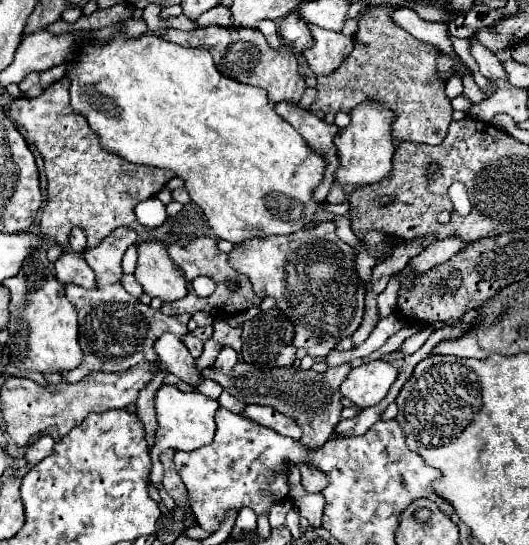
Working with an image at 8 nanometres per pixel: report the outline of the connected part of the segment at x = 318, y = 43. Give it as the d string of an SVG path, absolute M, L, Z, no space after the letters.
M308 24L310 34L314 38L314 46L306 48L302 54L310 64L316 76L328 74L340 66L340 62L350 54L354 42L342 32L330 32L326 28L316 28L316 24Z

